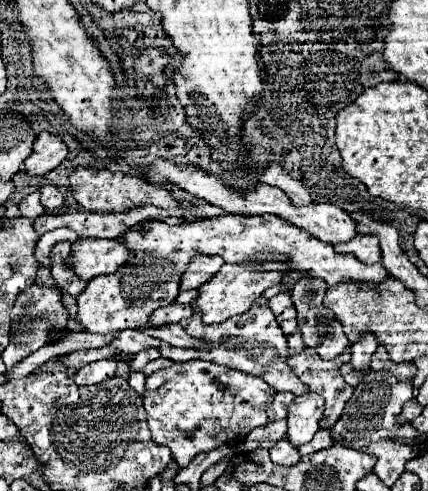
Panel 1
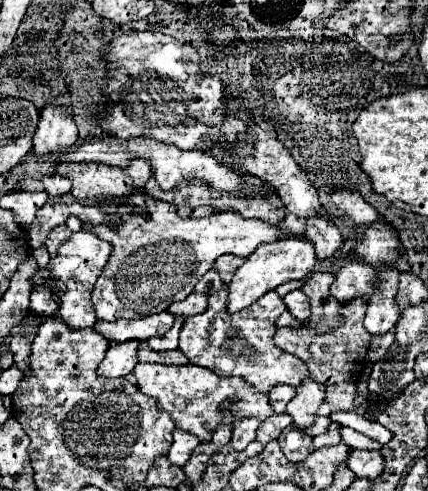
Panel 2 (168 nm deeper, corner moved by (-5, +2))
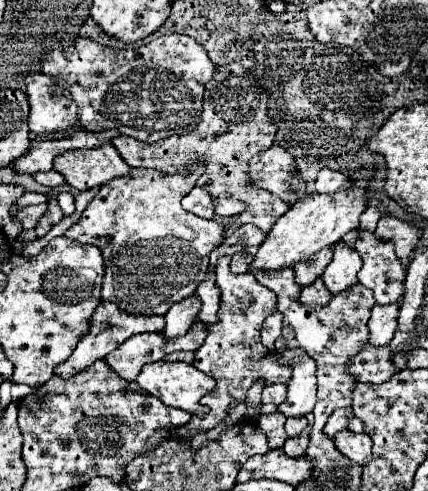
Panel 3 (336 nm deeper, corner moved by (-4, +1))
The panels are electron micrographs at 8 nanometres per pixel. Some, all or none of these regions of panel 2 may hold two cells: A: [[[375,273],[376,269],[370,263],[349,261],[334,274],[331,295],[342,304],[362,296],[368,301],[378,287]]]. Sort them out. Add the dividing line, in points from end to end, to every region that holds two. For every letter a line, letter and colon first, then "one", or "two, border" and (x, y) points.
A: one

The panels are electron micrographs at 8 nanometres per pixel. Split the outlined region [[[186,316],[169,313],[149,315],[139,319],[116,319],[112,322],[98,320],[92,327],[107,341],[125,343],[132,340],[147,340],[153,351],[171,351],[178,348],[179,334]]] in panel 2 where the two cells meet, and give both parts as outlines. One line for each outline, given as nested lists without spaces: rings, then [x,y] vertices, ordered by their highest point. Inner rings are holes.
[[[169,310],[139,319],[116,319],[112,322],[98,320],[92,327],[107,341],[125,343],[132,340],[149,340],[156,335],[165,335],[173,326],[174,315]]]
[[[176,315],[174,316],[173,326],[169,331],[165,332],[165,335],[156,335],[147,340],[150,349],[153,351],[171,351],[178,348],[179,334],[185,324],[186,316]]]

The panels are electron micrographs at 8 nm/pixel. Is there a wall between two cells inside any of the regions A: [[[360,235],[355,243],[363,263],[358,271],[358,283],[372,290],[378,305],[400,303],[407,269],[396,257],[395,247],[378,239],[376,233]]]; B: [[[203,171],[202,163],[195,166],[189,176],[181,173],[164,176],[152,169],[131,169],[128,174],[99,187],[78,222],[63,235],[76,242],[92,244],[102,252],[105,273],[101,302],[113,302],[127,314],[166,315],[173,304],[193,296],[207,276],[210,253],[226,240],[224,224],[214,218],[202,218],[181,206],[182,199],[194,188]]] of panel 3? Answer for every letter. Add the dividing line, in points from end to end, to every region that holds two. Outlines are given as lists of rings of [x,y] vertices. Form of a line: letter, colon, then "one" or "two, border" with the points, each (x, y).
A: one
B: one

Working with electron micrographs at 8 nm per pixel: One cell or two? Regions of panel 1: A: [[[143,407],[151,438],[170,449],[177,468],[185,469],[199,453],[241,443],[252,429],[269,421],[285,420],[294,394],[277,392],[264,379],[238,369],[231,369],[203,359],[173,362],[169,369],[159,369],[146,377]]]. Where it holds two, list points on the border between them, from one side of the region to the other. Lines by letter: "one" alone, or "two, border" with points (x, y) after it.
A: two, border (277, 392), (266, 410), (269, 420)

